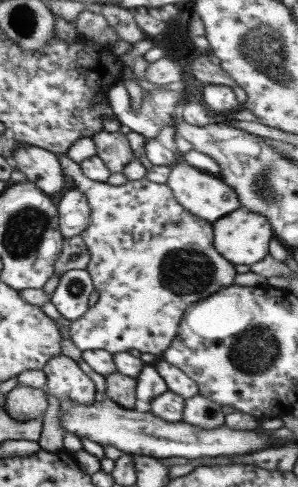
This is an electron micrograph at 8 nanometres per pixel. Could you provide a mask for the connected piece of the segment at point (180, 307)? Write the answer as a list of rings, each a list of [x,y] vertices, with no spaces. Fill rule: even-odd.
[[[67,153],[57,156],[63,174],[72,179],[90,206],[90,225],[81,236],[90,254],[86,271],[100,295],[94,307],[89,307],[84,315],[71,321],[70,340],[81,351],[106,350],[113,354],[138,349],[140,353],[163,354],[178,334],[180,322],[192,305],[235,284],[237,272],[234,264],[216,251],[212,225],[184,209],[169,185],[154,183],[148,178],[128,180],[122,185],[94,181],[83,174],[80,164],[70,159]]]

